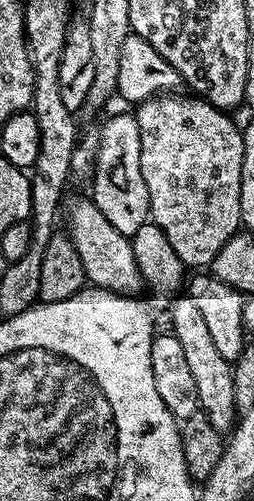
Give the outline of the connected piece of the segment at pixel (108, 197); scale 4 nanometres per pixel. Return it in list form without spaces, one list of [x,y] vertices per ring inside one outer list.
[[[136,114],[113,115],[99,128],[97,146],[97,166],[91,176],[93,192],[91,198],[95,205],[119,229],[119,233],[132,236],[149,218],[149,194],[147,181],[143,181],[141,168],[141,138]]]

